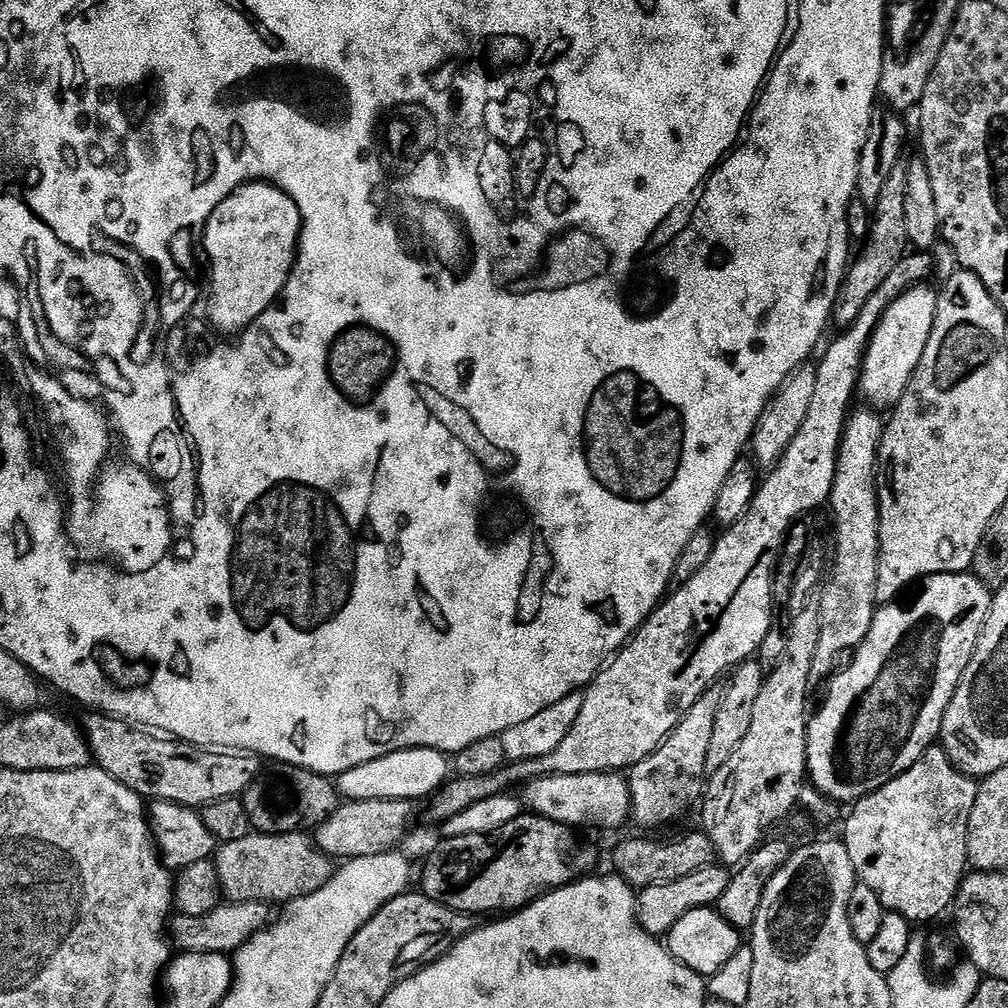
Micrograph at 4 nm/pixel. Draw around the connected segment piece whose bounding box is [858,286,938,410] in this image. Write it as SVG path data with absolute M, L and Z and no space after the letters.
M921 286L906 290L882 314L878 326L870 340L868 353L860 375L859 395L863 403L873 410L891 410L908 389L918 362L922 362L922 350L930 342L930 334L936 317L937 289Z

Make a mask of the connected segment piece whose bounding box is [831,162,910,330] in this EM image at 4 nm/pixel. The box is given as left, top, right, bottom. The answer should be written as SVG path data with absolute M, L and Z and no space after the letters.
M901 162L894 166L894 171L890 174L890 179L884 183L882 194L878 197L878 202L871 208L871 224L869 226L868 237L863 241L864 249L860 252L860 257L851 261L850 267L845 271L844 281L840 284L840 293L836 296L836 301L832 307L833 325L837 324L837 329L843 330L854 326L858 319L858 314L866 307L866 302L870 302L870 296L882 287L882 282L892 271L902 258L908 255L910 245L906 234L906 174L908 173L907 163Z

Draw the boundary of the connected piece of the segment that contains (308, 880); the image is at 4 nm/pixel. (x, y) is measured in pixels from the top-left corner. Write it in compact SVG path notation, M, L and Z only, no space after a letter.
M253 831L246 838L238 838L238 842L220 844L214 859L223 899L233 904L258 901L270 906L284 906L314 894L314 890L322 890L334 871L332 857L327 856L315 839L304 832L275 836Z

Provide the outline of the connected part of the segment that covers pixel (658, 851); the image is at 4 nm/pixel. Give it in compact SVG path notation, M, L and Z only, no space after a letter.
M696 830L677 840L624 840L612 852L611 871L621 876L633 889L639 890L678 882L678 878L686 878L686 874L694 874L694 870L702 870L717 863L717 860L714 842L710 842L704 831Z

